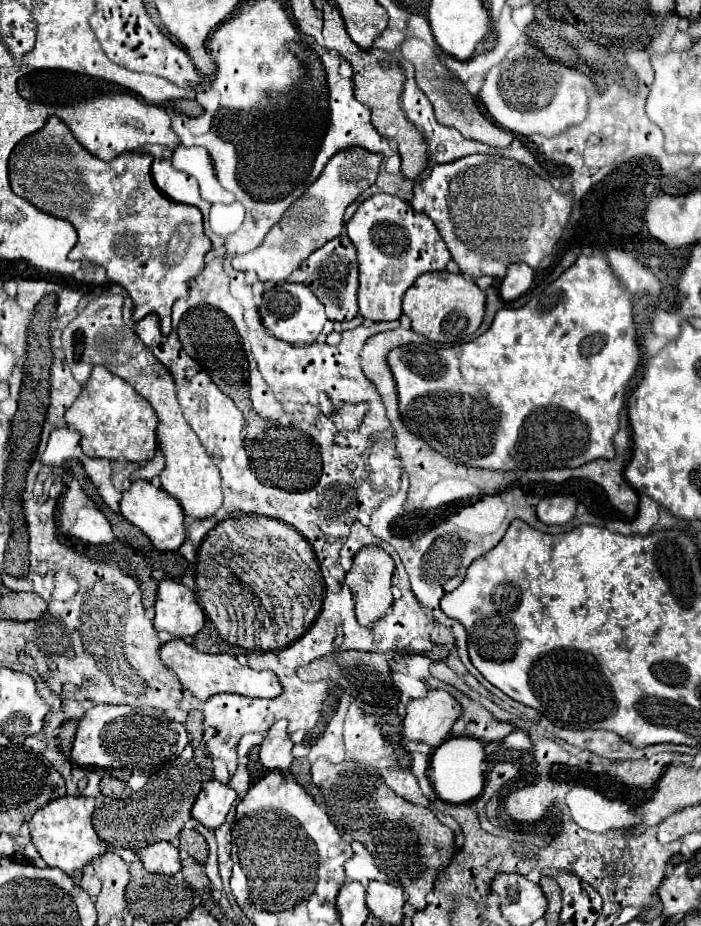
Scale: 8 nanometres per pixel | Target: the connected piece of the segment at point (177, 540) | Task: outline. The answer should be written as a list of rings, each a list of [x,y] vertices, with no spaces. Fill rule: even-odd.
[[[135,481],[127,491],[123,491],[121,515],[129,523],[139,527],[159,551],[177,551],[185,541],[185,525],[183,525],[185,515],[179,501],[175,501],[175,497],[167,495],[163,489],[151,485],[149,481]]]

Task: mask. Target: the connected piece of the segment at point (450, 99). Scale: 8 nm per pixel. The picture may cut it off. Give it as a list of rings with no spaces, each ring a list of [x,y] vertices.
[[[405,39],[401,45],[401,53],[405,59],[409,59],[415,65],[417,85],[427,95],[431,105],[435,107],[435,117],[441,125],[455,127],[455,129],[459,129],[459,133],[463,133],[463,137],[481,141],[481,143],[491,145],[491,147],[509,147],[513,143],[515,135],[511,131],[497,127],[479,111],[475,99],[469,95],[465,85],[445,65],[441,65],[441,61],[431,45],[427,45],[423,39]]]

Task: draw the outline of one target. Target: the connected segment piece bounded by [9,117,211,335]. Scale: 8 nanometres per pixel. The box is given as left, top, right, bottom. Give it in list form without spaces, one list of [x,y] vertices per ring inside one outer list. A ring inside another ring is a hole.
[[[49,117],[47,123],[43,125],[43,129],[39,129],[37,133],[27,135],[27,137],[21,139],[21,141],[17,143],[17,147],[13,149],[11,161],[9,161],[9,179],[11,179],[11,189],[13,189],[19,197],[23,197],[23,199],[35,203],[39,209],[49,211],[49,213],[55,215],[55,217],[63,217],[63,219],[71,221],[71,223],[75,225],[75,229],[77,229],[77,233],[79,233],[79,241],[77,241],[77,245],[71,249],[69,259],[89,261],[89,263],[95,263],[95,265],[105,267],[107,279],[113,281],[113,283],[119,283],[119,285],[125,287],[127,293],[131,295],[133,305],[135,305],[133,321],[139,321],[139,319],[143,319],[143,317],[149,315],[149,313],[155,313],[155,315],[159,317],[159,321],[161,321],[161,333],[163,333],[163,335],[169,335],[169,333],[171,333],[171,305],[173,305],[177,299],[187,297],[189,281],[191,281],[193,277],[197,277],[197,275],[203,271],[203,257],[205,257],[207,251],[211,249],[211,241],[209,241],[209,237],[203,233],[203,215],[201,215],[201,211],[199,211],[197,207],[187,205],[187,203],[175,203],[175,201],[171,201],[169,197],[165,197],[165,195],[153,185],[151,163],[153,163],[153,157],[151,157],[149,153],[137,153],[137,151],[127,151],[127,153],[123,153],[123,155],[117,155],[113,161],[107,161],[107,163],[105,163],[105,161],[97,159],[93,153],[89,153],[79,141],[75,141],[75,137],[71,135],[71,131],[67,129],[67,125],[65,125],[63,121],[59,121],[59,117]]]

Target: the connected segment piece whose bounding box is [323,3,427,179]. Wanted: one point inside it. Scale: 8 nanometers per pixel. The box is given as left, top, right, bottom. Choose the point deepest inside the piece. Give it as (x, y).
(379, 81)

